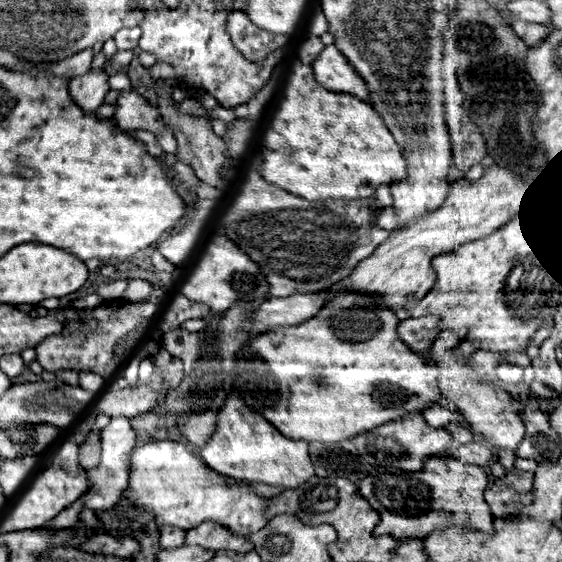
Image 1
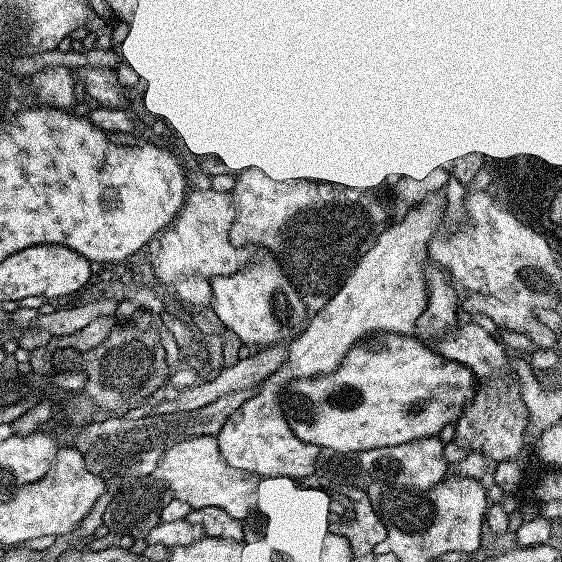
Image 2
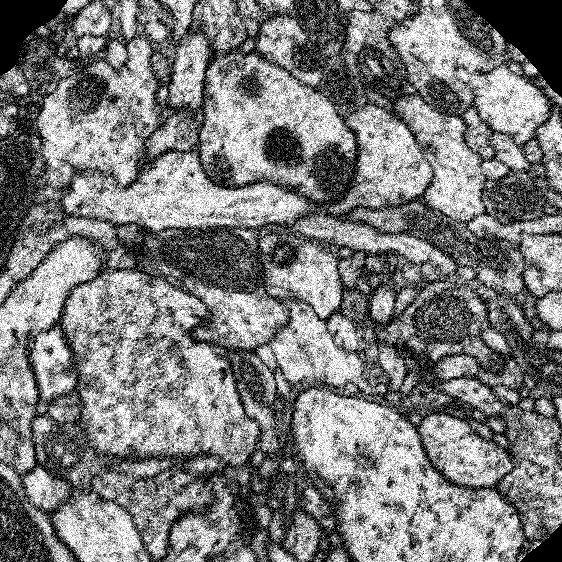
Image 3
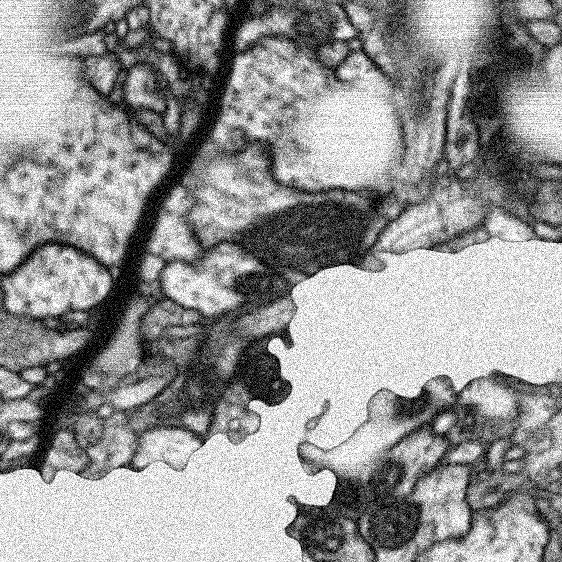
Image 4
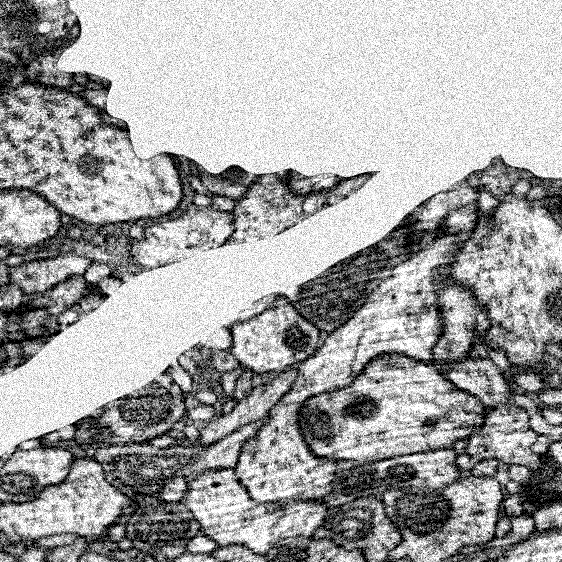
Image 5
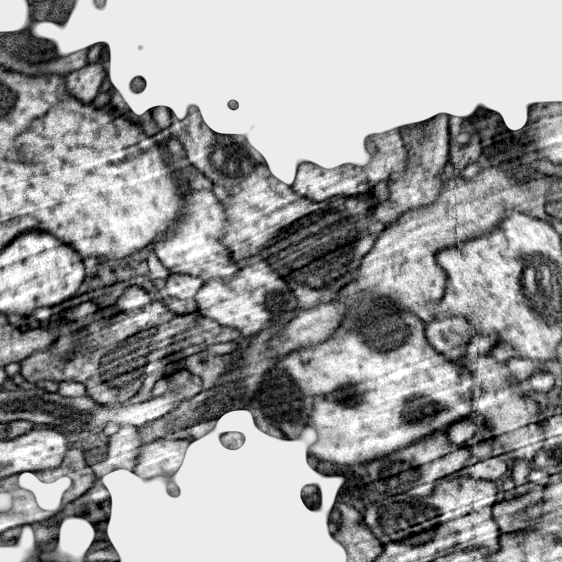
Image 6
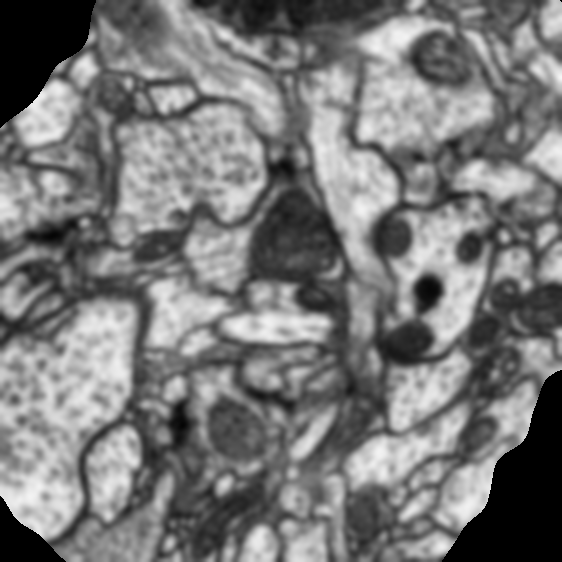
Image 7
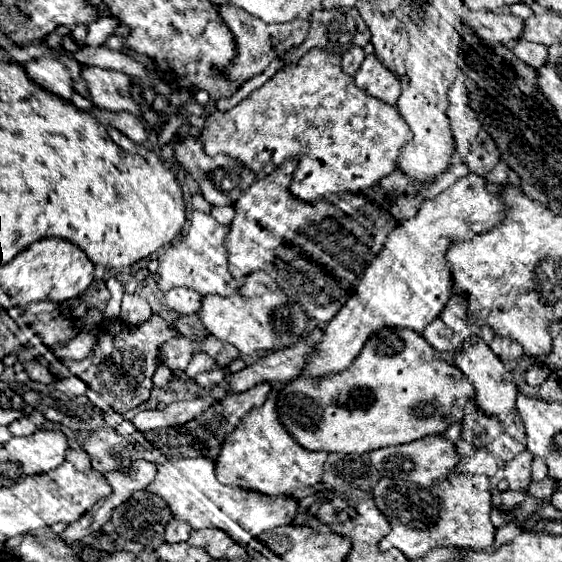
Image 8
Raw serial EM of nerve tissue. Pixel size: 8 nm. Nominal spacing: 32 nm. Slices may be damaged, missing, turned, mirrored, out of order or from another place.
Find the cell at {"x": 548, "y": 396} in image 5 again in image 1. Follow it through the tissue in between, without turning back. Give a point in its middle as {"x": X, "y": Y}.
{"x": 510, "y": 374}

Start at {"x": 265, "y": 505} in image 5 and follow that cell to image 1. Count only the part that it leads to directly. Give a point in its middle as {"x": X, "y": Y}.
{"x": 177, "y": 489}

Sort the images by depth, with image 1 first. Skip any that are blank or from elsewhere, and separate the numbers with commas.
1, 6, 4, 7, 8, 3, 2, 5

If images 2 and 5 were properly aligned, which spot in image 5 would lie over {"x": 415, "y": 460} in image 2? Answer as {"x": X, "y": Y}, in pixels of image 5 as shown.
{"x": 430, "y": 466}

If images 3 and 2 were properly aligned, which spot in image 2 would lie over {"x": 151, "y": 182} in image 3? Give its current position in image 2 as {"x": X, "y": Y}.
{"x": 415, "y": 270}

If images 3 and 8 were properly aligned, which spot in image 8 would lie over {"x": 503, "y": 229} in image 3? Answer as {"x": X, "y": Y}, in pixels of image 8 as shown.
{"x": 128, "y": 484}

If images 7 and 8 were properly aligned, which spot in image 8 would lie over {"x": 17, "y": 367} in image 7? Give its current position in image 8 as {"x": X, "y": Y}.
{"x": 78, "y": 134}

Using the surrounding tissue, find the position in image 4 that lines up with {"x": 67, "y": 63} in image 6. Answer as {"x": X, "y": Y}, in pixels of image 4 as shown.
{"x": 88, "y": 45}

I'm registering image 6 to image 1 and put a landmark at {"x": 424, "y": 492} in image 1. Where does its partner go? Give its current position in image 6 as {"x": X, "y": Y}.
{"x": 431, "y": 517}

